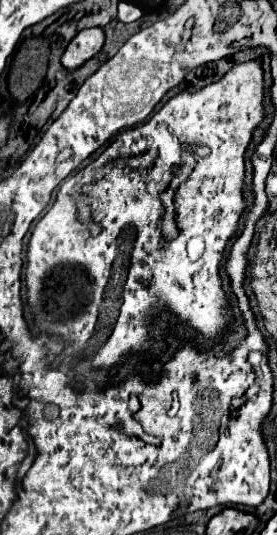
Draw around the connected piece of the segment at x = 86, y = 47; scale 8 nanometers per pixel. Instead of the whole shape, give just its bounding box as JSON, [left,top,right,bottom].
[61,28,105,70]

